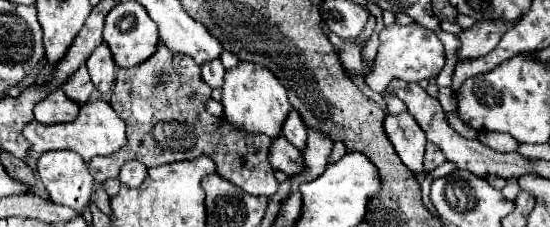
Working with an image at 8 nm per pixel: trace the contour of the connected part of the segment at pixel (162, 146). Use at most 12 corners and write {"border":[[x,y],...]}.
{"border":[[162,40],[118,68],[110,106],[128,144],[94,182],[210,156],[244,192],[274,196],[272,138],[204,108],[212,88]]}

